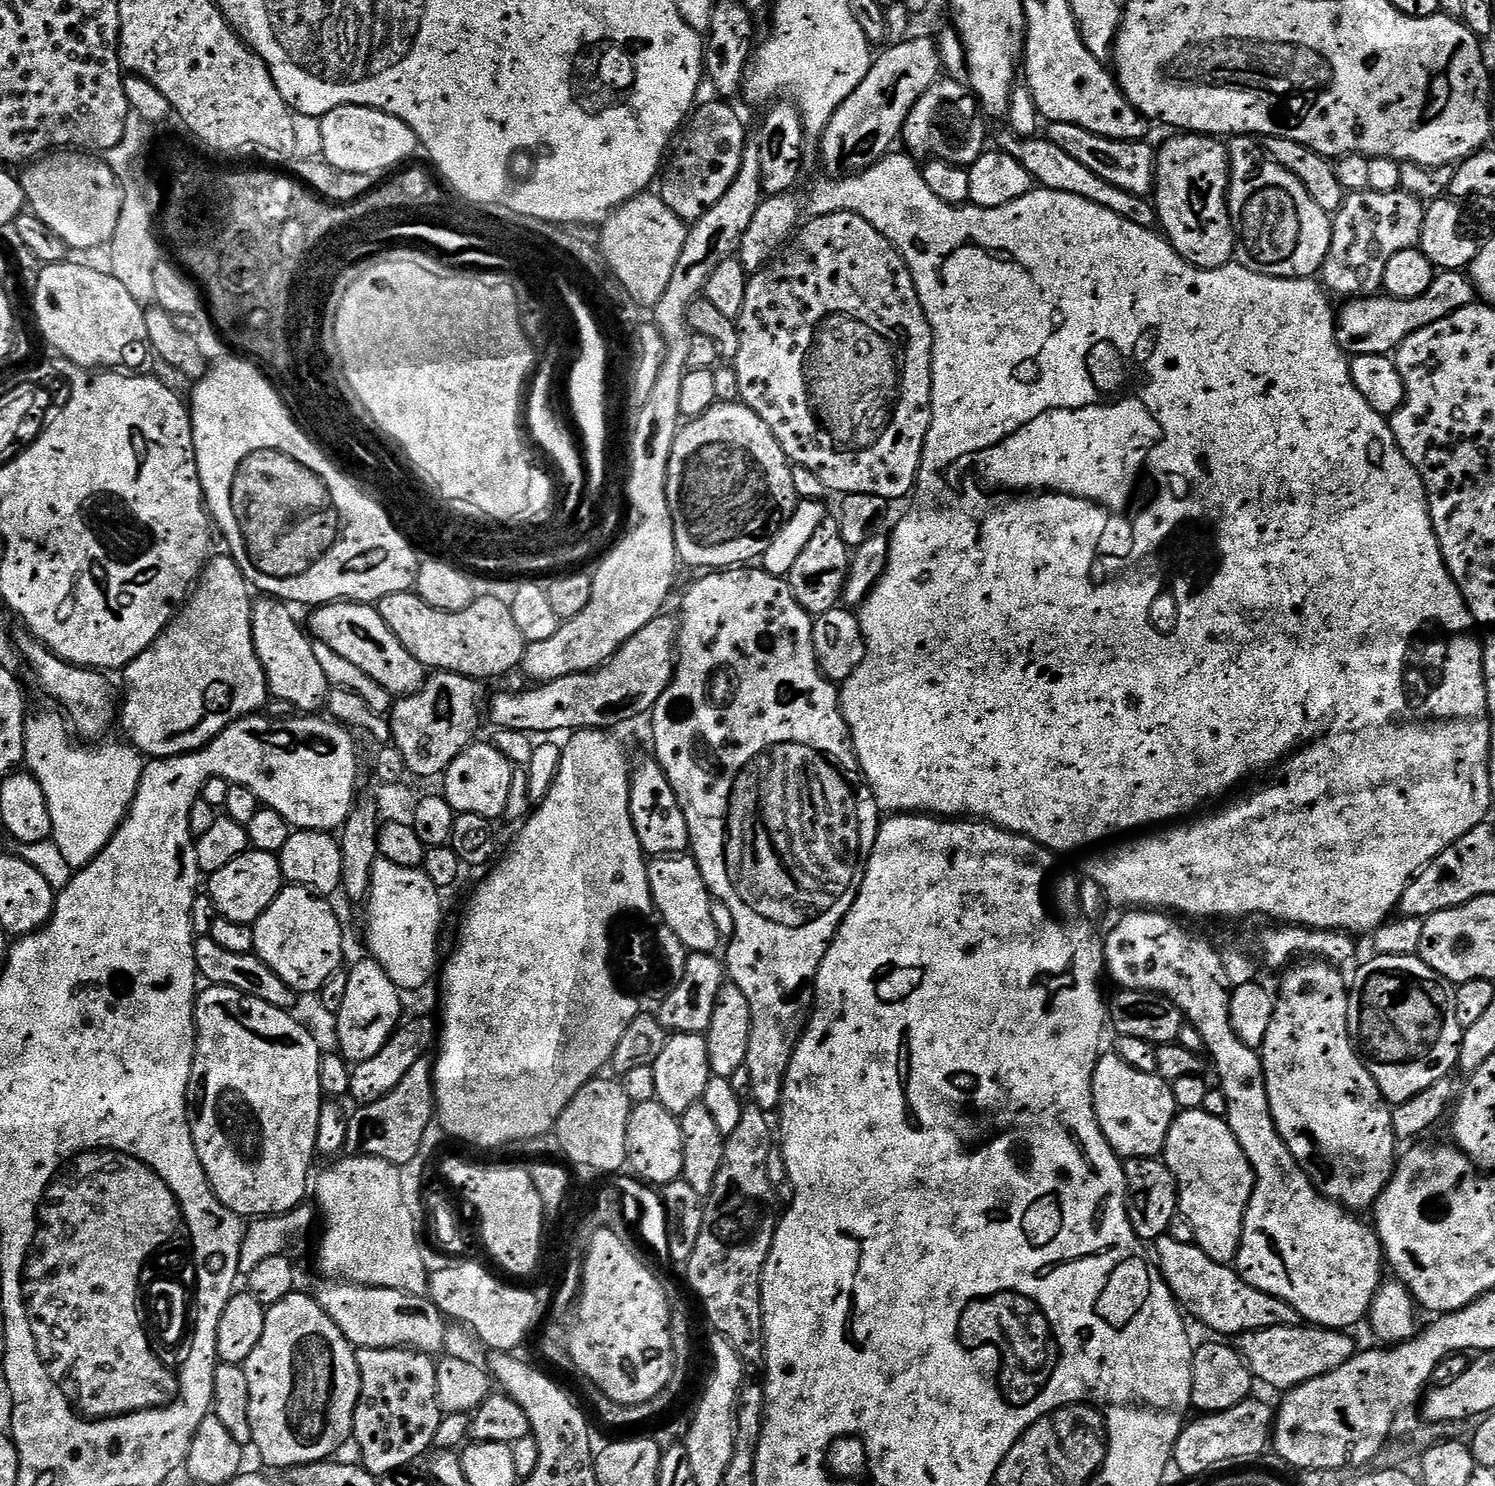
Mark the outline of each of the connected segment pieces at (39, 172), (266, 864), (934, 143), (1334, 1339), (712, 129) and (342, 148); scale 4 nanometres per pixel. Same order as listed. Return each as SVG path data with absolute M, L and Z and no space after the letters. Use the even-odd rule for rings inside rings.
M56 150L24 170L22 183L27 207L69 249L111 245L124 197L119 180L103 159L80 150Z
M249 850L207 877L206 894L212 899L217 913L230 918L230 922L255 925L257 918L268 909L270 902L274 902L285 884L277 853Z
M940 78L931 84L914 102L902 131L902 144L913 157L944 160L947 164L970 166L986 150L984 144L985 117L975 96L963 83L956 78ZM948 79L948 80L944 80Z
M1283 1324L1257 1332L1243 1332L1241 1336L1235 1337L1234 1347L1248 1363L1248 1369L1259 1383L1261 1380L1272 1388L1291 1390L1330 1370L1338 1370L1338 1366L1355 1356L1358 1345L1348 1335L1344 1330Z
M720 98L711 99L704 105L701 103L680 129L658 180L660 200L666 202L677 218L685 222L702 218L705 210L714 206L718 198L730 190L730 182L734 182L734 174L738 174L738 166L742 166L746 143L744 124L736 117L731 103Z
M347 104L320 117L320 125L323 159L330 166L343 172L353 172L361 178L384 172L387 168L399 169L403 160L410 159L418 152L418 141L406 122L373 108Z

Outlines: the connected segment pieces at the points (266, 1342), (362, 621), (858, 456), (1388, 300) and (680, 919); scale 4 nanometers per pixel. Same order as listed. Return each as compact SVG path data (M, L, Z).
M303 1290L291 1292L282 1302L271 1305L266 1311L266 1326L262 1330L262 1338L258 1338L258 1346L254 1354L250 1354L242 1367L246 1370L246 1379L250 1381L250 1430L252 1431L252 1444L254 1448L260 1451L260 1456L272 1468L285 1468L291 1470L300 1467L301 1464L316 1464L319 1460L327 1460L336 1452L344 1443L349 1443L354 1426L354 1410L358 1406L360 1397L360 1371L356 1361L356 1348L334 1326L334 1322L329 1316L320 1309L311 1295L307 1296Z
M355 602L321 604L313 612L316 613L312 616L311 635L319 643L330 646L330 650L334 650L334 654L340 654L342 658L346 658L346 662L358 666L358 670L362 670L362 674L366 674L374 682L378 682L378 686L382 686L393 697L408 696L420 689L421 684L426 679L424 665L418 662L418 658L414 658L414 654L410 654L410 650L406 650L406 646L402 646L402 642L398 642L398 638L386 626L386 622L372 604L358 604Z
M835 212L811 217L807 222L809 224L805 223L764 267L749 275L746 298L736 320L740 337L734 367L740 400L750 410L754 410L754 414L758 414L766 426L770 426L778 446L782 446L789 461L798 467L812 470L829 493L870 494L886 502L900 500L904 495L905 499L915 489L926 434L932 421L932 327L928 325L918 290L914 286L914 278L900 257L900 251L882 234L878 234L878 230L874 230L866 218L849 212Z
M1444 270L1437 275L1430 290L1418 298L1399 300L1387 294L1377 294L1349 299L1345 303L1348 305L1336 316L1336 341L1349 357L1362 354L1387 356L1395 353L1411 332L1422 330L1422 326L1430 326L1430 322L1438 322L1438 318L1446 318L1454 314L1454 310L1462 310L1477 300L1478 289L1472 283L1471 275L1460 270Z
M691 854L679 856L661 856L653 859L648 866L648 881L652 891L652 903L655 911L660 911L663 927L674 930L678 938L688 947L689 953L715 953L722 944L718 929L714 926L710 904L714 899L709 892L696 860Z

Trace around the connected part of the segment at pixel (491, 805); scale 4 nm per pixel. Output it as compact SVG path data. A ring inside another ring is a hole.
M473 742L468 745L454 762L444 771L442 795L444 801L459 814L478 814L493 822L499 821L506 810L506 800L509 795L513 761L508 761L492 744Z

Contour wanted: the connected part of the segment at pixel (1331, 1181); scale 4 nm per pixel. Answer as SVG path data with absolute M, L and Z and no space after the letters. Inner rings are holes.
M1313 958L1297 962L1283 973L1284 981L1280 984L1280 996L1275 997L1276 1009L1274 1018L1270 1018L1270 1030L1266 1030L1266 1042L1262 1049L1262 1059L1264 1061L1264 1077L1266 1078L1266 1094L1270 1102L1272 1117L1276 1123L1278 1134L1286 1142L1290 1154L1299 1162L1304 1173L1312 1179L1312 1185L1325 1196L1327 1200L1332 1200L1335 1204L1340 1204L1343 1208L1351 1210L1353 1213L1363 1213L1363 1208L1371 1209L1377 1198L1382 1194L1382 1190L1390 1182L1393 1172L1396 1171L1398 1163L1398 1141L1394 1134L1392 1125L1393 1105L1385 1100L1378 1090L1374 1078L1366 1070L1360 1053L1352 1046L1352 1039L1348 1033L1348 989L1346 980L1340 977L1341 969L1322 960Z

